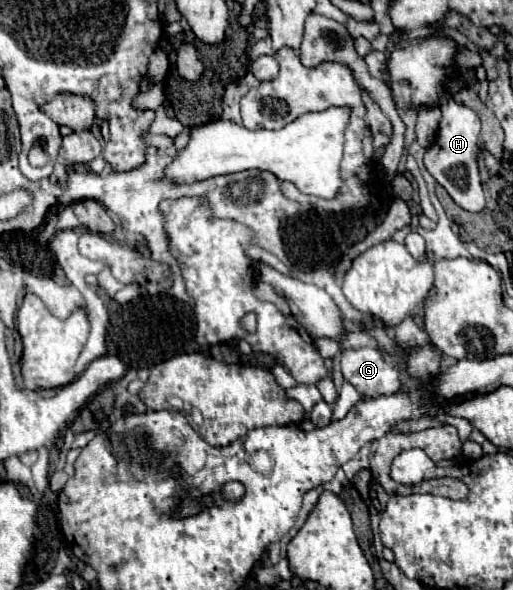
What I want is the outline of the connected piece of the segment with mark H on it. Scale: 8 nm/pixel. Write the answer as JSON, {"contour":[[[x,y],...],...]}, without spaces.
{"contour":[[[441,91],[439,107],[443,111],[439,133],[435,143],[427,147],[425,153],[425,167],[435,177],[435,181],[453,197],[453,201],[463,207],[465,211],[481,211],[485,207],[485,195],[481,189],[479,169],[477,169],[477,157],[479,157],[479,131],[481,123],[479,117],[465,105],[453,101],[453,97],[445,91]]]}

